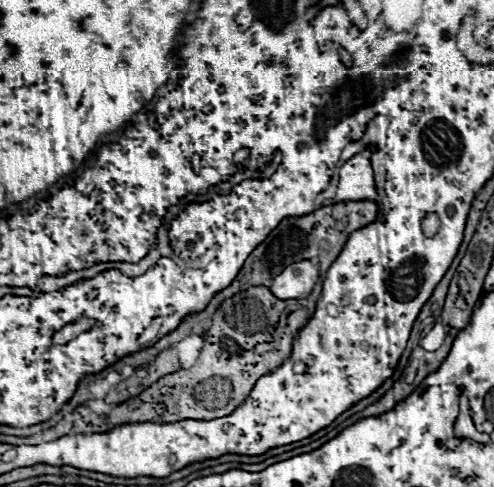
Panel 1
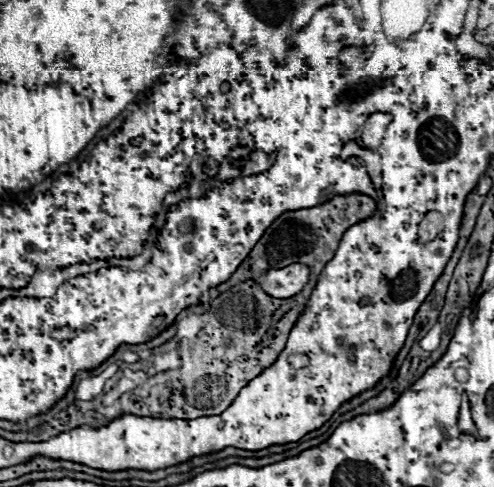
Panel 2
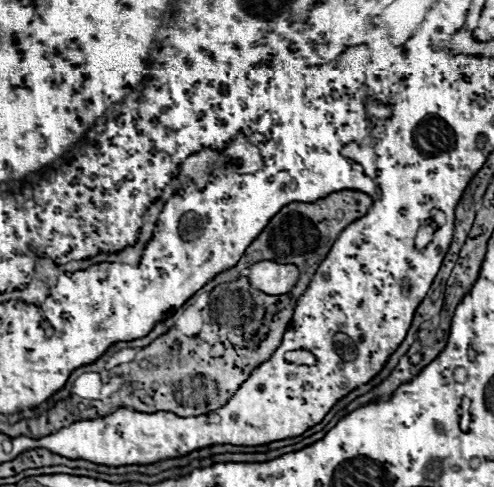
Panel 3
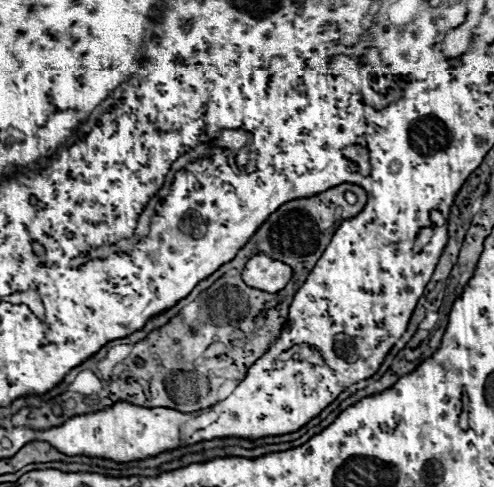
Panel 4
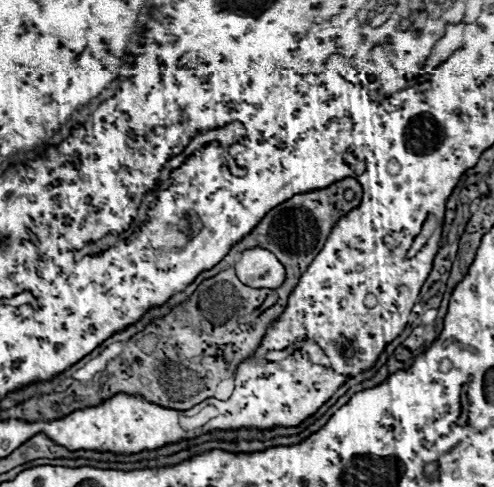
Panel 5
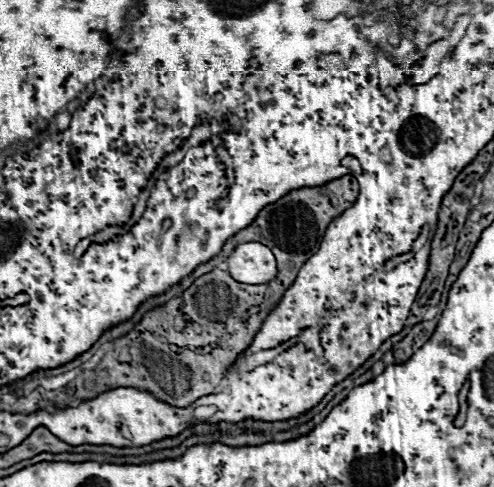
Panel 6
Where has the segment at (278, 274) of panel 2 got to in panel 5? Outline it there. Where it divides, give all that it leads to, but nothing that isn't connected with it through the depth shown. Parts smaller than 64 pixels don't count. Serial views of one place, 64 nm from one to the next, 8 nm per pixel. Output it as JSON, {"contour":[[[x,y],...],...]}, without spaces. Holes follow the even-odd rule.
{"contour":[[[264,248],[246,250],[236,264],[236,276],[250,288],[278,288],[284,278],[284,266],[274,258],[272,252]]]}

